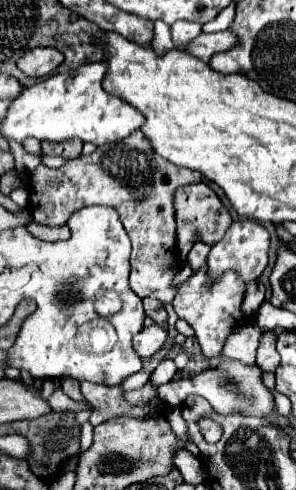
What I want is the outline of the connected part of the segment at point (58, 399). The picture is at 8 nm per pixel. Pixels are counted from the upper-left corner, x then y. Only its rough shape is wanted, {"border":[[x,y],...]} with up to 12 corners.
{"border":[[61,388],[49,396],[53,410],[79,410],[87,408],[85,404],[73,402],[65,396]]}

